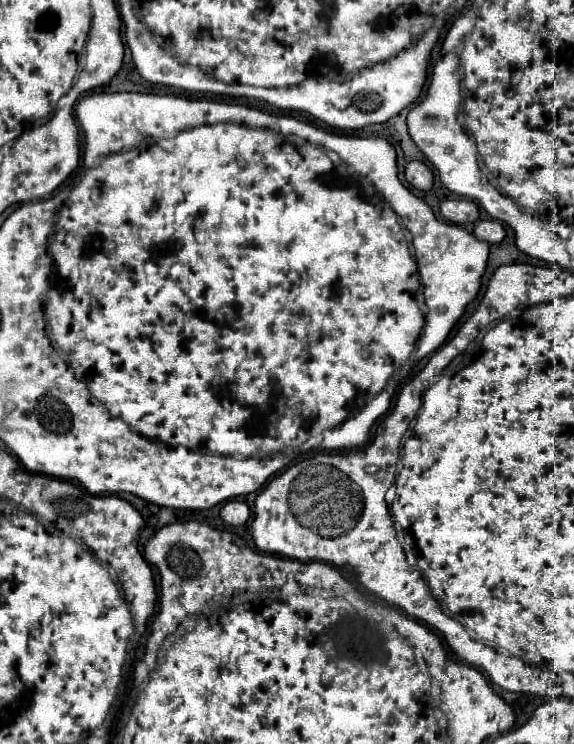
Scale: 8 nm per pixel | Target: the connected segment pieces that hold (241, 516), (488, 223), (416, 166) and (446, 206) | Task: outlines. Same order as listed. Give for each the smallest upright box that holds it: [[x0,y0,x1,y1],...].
[[220,500,250,526],[474,220,504,244],[404,160,434,192],[440,198,480,224]]

